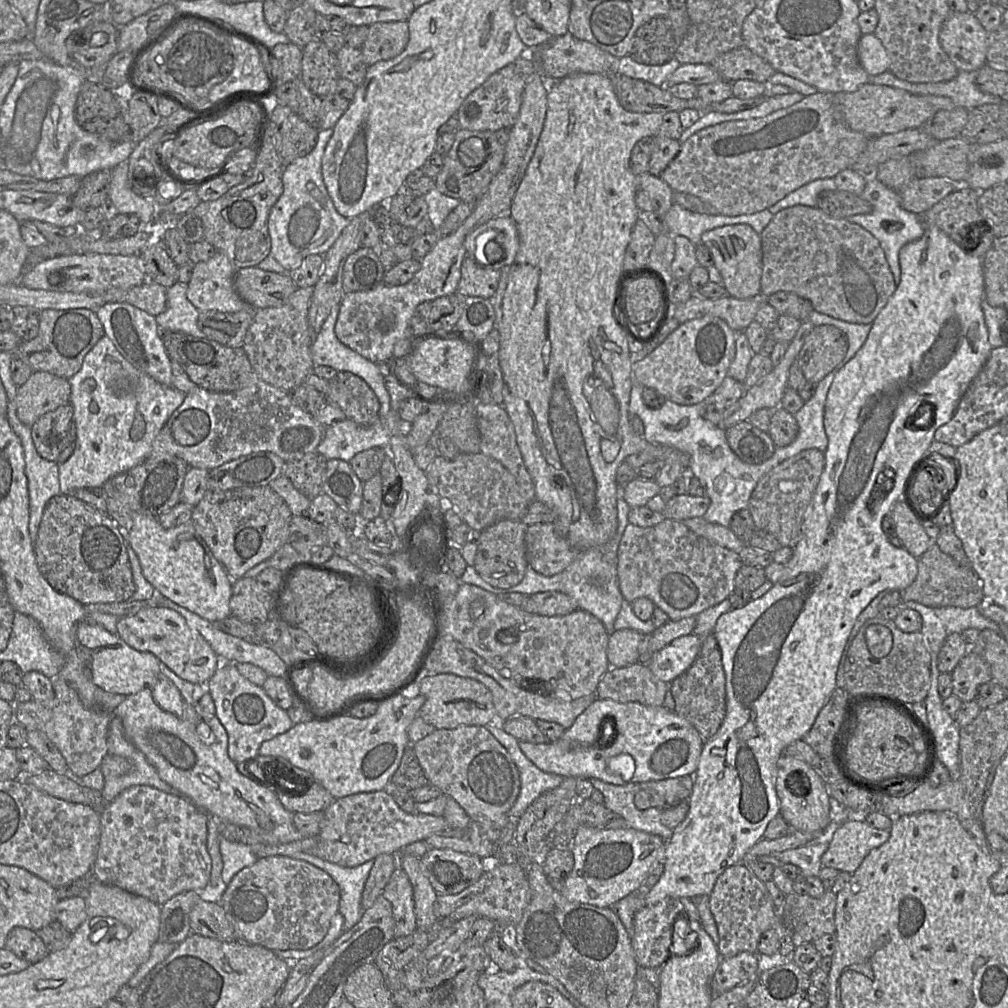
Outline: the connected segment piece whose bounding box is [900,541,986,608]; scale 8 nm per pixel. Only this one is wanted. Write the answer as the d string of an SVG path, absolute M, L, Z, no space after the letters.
M932 541L929 548L918 558L918 573L907 588L900 590L902 602L915 601L928 607L980 607L986 603L980 578L970 565L961 565L942 552Z

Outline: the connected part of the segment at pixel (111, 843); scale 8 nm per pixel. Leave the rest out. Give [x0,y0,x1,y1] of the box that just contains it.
[94,785,212,906]

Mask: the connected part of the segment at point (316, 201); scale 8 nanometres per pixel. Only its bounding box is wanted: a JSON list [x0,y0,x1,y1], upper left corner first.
[257,129,350,274]

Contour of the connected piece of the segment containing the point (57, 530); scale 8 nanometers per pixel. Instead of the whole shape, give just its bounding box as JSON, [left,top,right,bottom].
[34,494,135,605]

